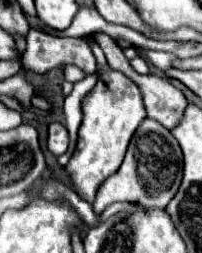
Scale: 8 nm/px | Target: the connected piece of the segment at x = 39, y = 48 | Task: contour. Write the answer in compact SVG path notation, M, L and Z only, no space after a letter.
M30 30L26 40L28 48L22 56L24 70L46 74L62 64L74 64L86 74L96 72L96 58L84 38L54 38L50 34Z

